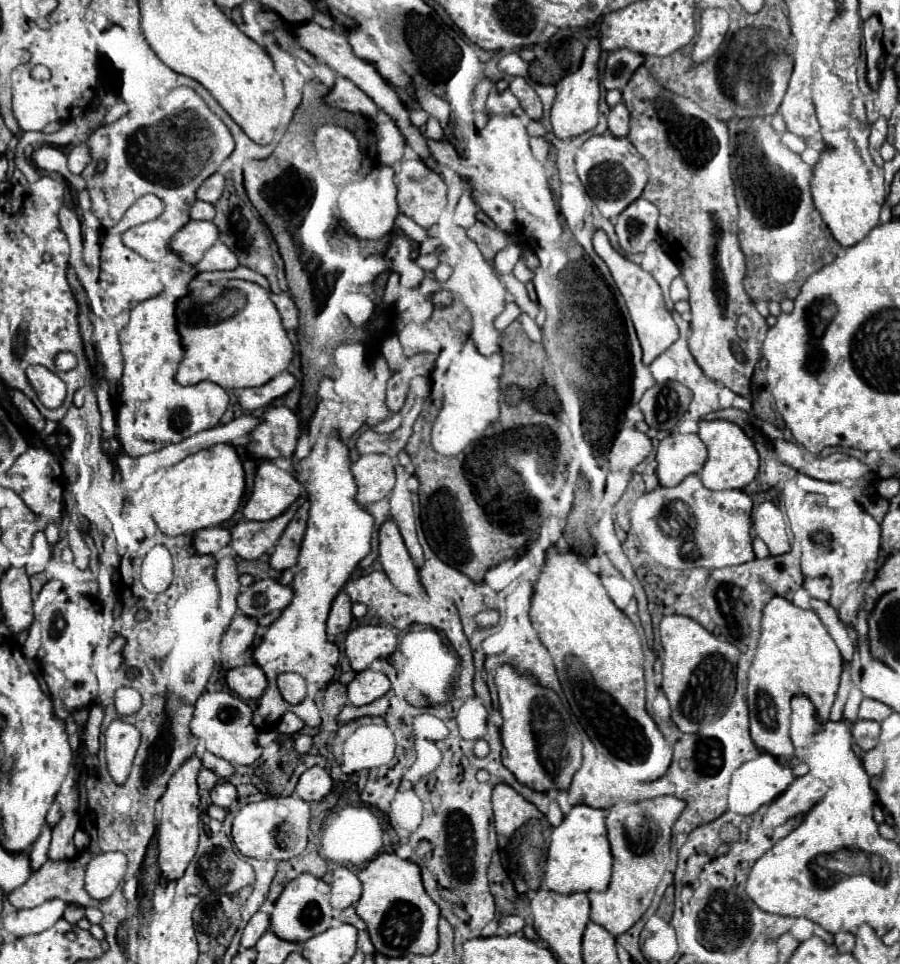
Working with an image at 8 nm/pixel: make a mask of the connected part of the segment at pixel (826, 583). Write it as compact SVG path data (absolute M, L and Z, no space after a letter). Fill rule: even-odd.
M816 577L816 579L806 579L804 587L808 589L808 593L816 599L822 601L830 601L830 579L828 577Z

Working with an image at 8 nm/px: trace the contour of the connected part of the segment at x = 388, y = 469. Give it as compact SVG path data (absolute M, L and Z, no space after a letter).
M378 453L360 455L360 459L352 465L352 475L358 487L356 501L366 507L370 503L388 497L388 493L396 483L394 467L396 467L394 459L386 455L378 455Z

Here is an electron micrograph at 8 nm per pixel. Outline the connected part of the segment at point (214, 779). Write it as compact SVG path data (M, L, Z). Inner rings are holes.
M200 769L200 773L198 773L198 787L200 789L204 789L204 791L210 791L216 783L220 781L220 777L214 773L214 771L208 771L208 769Z

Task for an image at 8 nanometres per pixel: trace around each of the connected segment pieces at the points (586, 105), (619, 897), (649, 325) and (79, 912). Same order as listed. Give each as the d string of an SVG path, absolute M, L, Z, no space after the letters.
M590 39L590 45L584 53L582 65L578 71L566 75L558 83L558 93L550 111L550 121L552 121L552 131L558 139L568 139L582 135L586 131L592 131L598 125L598 99L600 99L600 81L598 81L598 57L600 57L600 43L598 39Z
M656 797L640 803L618 803L608 811L608 841L614 857L614 873L610 887L602 893L590 891L590 919L596 925L608 929L614 937L628 931L650 907L656 887L668 867L672 825L684 809L684 801L678 797Z
M596 231L594 233L594 249L596 253L602 257L602 261L608 265L614 283L618 283L618 291L626 301L626 307L630 311L630 317L634 321L638 339L642 343L642 351L644 351L644 363L650 365L660 353L664 353L676 339L678 339L678 325L672 319L672 313L666 309L660 285L656 283L656 279L644 271L638 263L632 263L630 259L626 259L624 255L620 255L612 245L610 239L604 231Z
M68 905L64 911L64 919L72 925L76 925L84 917L84 907L82 905Z

